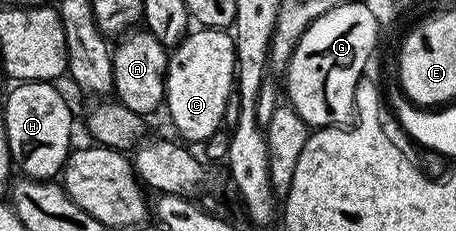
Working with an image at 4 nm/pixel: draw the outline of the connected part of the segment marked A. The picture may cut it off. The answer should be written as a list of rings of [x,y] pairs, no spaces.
[[[132,29],[114,44],[111,60],[113,61],[113,95],[125,109],[133,113],[150,117],[155,110],[164,106],[167,97],[167,60],[168,48],[153,37],[146,29]]]

